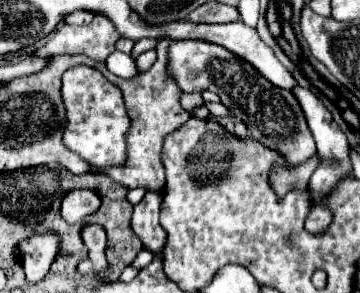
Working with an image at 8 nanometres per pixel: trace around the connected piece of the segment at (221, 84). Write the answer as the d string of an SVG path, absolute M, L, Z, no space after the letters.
M178 40L170 46L168 54L170 72L182 92L216 92L222 104L228 110L234 110L236 120L242 120L246 124L252 140L274 148L292 166L298 166L316 154L316 144L310 136L310 128L298 100L294 100L290 90L272 86L246 60L238 58L218 44L204 40Z

